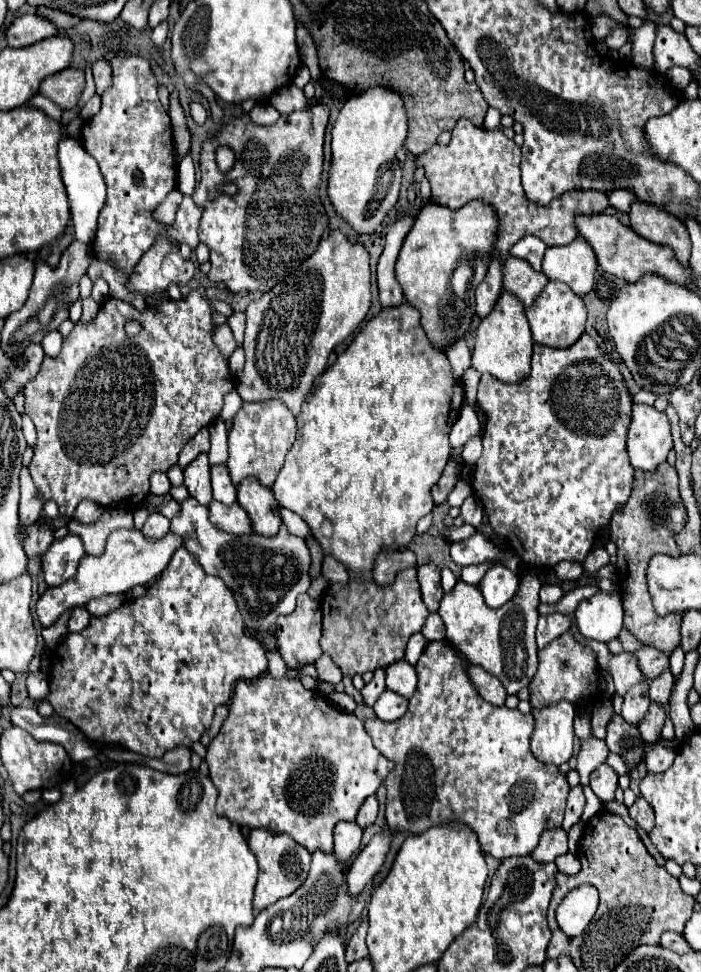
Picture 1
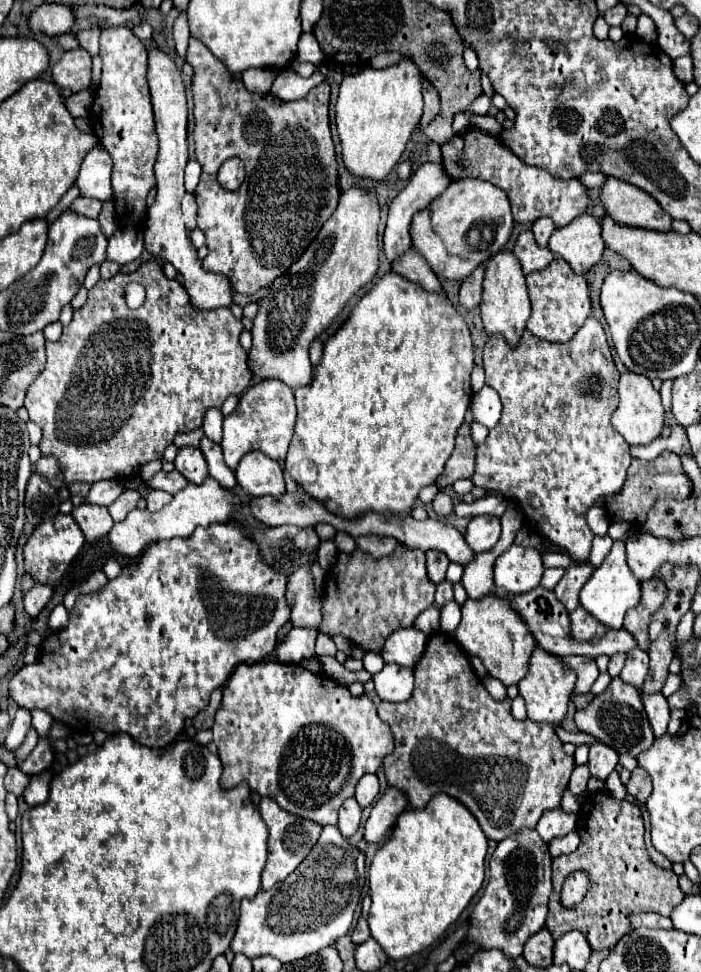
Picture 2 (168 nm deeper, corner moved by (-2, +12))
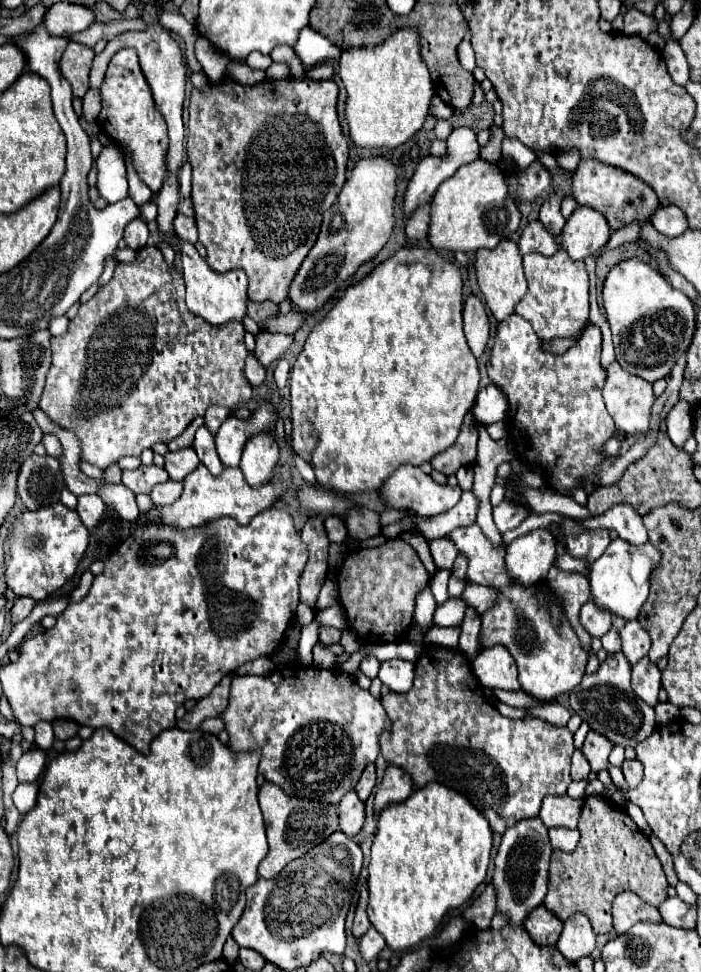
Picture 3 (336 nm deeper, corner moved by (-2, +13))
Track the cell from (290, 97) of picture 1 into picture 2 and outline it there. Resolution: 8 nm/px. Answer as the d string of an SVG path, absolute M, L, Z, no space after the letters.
M282 70L278 72L274 84L272 84L272 94L278 96L280 100L298 100L304 98L314 86L324 82L326 76L322 72L314 72L310 78L302 78L292 70Z

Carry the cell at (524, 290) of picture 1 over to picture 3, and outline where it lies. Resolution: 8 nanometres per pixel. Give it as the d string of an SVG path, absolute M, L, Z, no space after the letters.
M530 221L520 235L518 241L520 247L520 255L528 255L528 253L542 253L546 257L554 255L558 251L556 239L544 229L544 225L540 221Z

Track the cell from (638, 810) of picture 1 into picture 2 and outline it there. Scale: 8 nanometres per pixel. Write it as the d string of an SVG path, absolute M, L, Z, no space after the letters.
M636 766L630 774L630 780L626 784L626 790L630 796L634 796L640 802L646 802L648 794L652 794L652 780L650 774L646 770L642 770L640 766Z

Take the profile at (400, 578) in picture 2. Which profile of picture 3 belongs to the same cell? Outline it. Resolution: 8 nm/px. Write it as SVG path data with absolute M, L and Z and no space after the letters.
M402 539L348 553L338 573L338 593L350 627L360 641L380 645L402 639L412 621L414 599L424 585L430 585L430 579L416 551Z

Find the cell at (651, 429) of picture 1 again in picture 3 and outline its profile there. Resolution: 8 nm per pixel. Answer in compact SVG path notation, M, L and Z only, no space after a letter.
M614 361L608 369L608 381L604 387L604 403L608 413L612 415L616 427L624 431L626 435L644 435L650 429L650 417L652 417L652 405L656 401L656 395L652 391L652 385L646 383L644 379L630 375L624 371L618 361Z

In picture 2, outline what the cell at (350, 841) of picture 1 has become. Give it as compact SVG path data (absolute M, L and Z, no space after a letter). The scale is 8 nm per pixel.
M348 798L344 802L344 806L340 806L340 812L338 812L338 830L342 832L344 838L350 838L358 830L360 816L362 816L362 808L358 806L358 802L354 798Z

